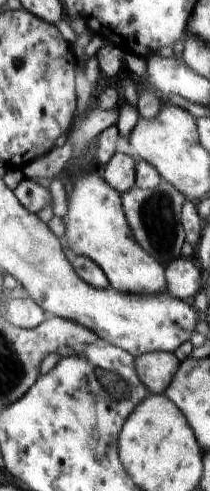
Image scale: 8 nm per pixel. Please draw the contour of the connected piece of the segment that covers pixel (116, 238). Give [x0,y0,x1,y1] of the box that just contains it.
[61,173,167,297]

